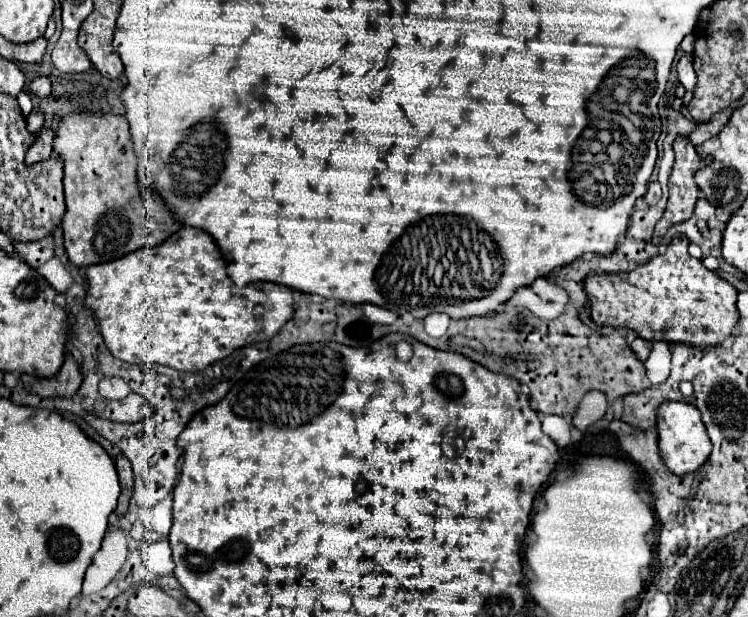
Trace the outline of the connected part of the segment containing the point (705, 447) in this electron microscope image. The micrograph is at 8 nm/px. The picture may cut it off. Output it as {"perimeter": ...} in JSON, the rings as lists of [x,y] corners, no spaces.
{"perimeter":[[[664,401],[664,405],[660,405],[658,445],[660,445],[662,457],[668,463],[668,467],[678,475],[698,471],[708,461],[708,455],[712,449],[712,443],[706,435],[706,427],[700,419],[700,411],[692,403],[680,403],[680,401]]]}

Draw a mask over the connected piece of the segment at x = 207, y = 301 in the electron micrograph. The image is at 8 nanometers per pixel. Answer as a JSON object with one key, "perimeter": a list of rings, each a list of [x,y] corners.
{"perimeter":[[[182,227],[180,231],[176,231],[172,237],[168,237],[164,243],[160,243],[156,247],[143,247],[134,251],[134,253],[128,253],[128,255],[116,259],[116,261],[90,265],[86,269],[86,279],[88,279],[86,305],[96,311],[100,333],[102,333],[102,337],[104,337],[104,341],[106,341],[106,345],[112,351],[114,357],[118,357],[126,363],[150,363],[150,365],[160,363],[160,365],[174,367],[178,371],[202,371],[208,365],[212,365],[214,361],[224,359],[226,355],[230,355],[234,349],[238,349],[242,345],[248,345],[248,341],[250,343],[260,343],[260,341],[266,341],[266,339],[274,337],[278,333],[278,329],[284,323],[288,323],[294,315],[294,293],[292,293],[290,287],[276,285],[276,283],[252,283],[248,287],[236,287],[232,283],[232,279],[228,277],[226,267],[228,265],[226,265],[222,253],[220,253],[220,247],[216,245],[216,241],[212,241],[210,233],[206,233],[204,229],[198,229],[198,227]]]}

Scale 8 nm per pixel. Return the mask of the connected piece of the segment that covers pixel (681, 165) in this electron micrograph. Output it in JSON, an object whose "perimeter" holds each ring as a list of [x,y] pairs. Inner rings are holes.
{"perimeter":[[[678,137],[674,141],[674,153],[676,153],[676,161],[668,181],[668,187],[670,187],[668,207],[654,229],[654,237],[652,237],[654,245],[660,243],[660,239],[672,225],[692,217],[692,209],[698,199],[698,189],[692,175],[696,173],[696,169],[702,169],[704,165],[708,165],[708,159],[696,153],[688,137]]]}

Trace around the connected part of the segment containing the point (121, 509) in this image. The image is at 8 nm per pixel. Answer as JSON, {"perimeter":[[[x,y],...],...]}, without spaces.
{"perimeter":[[[124,455],[116,457],[116,469],[118,469],[118,477],[120,477],[120,487],[122,487],[116,513],[124,515],[128,511],[128,507],[130,507],[130,499],[134,495],[134,471],[132,471],[130,461]]]}

